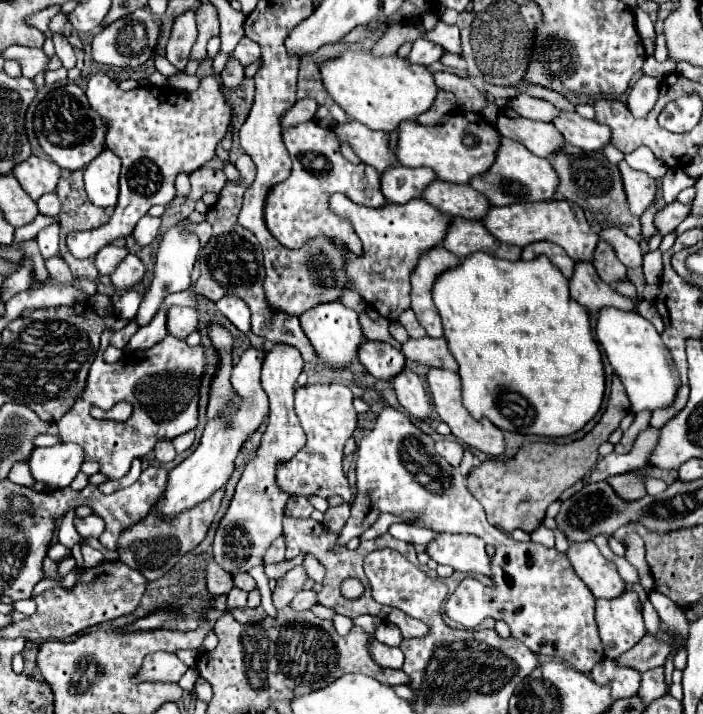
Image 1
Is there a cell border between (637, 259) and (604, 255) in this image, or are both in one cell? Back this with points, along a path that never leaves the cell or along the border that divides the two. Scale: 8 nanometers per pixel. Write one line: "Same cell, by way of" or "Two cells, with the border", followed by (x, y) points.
Two cells, with the border (600, 239), (606, 240), (607, 242), (609, 242), (609, 244), (611, 244), (611, 246), (613, 246), (617, 258), (619, 258), (619, 260), (628, 269)

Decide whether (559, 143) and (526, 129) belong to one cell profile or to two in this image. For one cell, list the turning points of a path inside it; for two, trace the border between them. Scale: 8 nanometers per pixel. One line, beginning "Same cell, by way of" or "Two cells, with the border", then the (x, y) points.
Same cell, by way of (543, 141)

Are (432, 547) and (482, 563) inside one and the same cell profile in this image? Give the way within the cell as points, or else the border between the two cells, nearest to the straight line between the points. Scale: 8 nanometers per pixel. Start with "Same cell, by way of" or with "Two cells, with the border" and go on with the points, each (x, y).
Same cell, by way of (455, 560)

